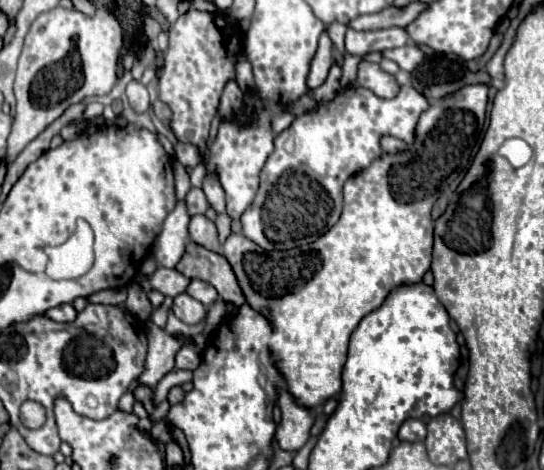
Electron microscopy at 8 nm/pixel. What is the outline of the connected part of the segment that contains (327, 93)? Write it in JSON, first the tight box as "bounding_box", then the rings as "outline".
{"bounding_box":[308,65,341,103],"outline":[[[333,65],[329,69],[327,81],[317,91],[308,90],[308,93],[317,99],[317,103],[327,103],[327,101],[331,101],[337,95],[337,91],[339,91],[339,79],[341,79],[341,67]]]}

